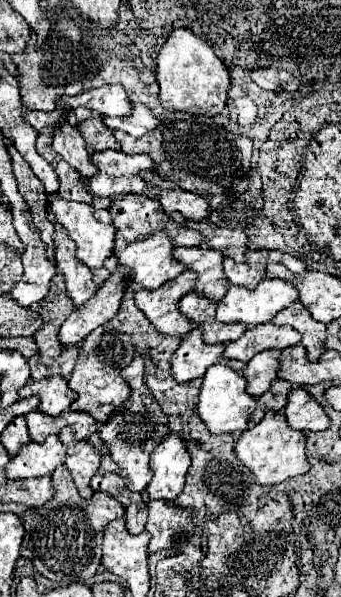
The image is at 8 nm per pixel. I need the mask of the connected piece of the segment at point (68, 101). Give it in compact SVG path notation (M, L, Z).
M102 85L98 89L88 89L80 95L74 97L62 97L60 99L68 109L76 109L76 107L86 107L92 109L98 115L130 115L132 105L126 99L126 91L120 85Z

